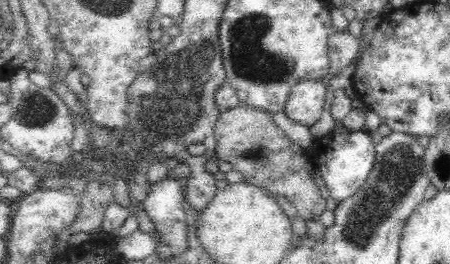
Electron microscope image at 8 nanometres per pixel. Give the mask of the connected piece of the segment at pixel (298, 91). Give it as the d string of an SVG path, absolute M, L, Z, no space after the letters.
M303 78L293 86L284 109L291 120L308 127L319 120L328 92L328 85L324 82L323 78Z

